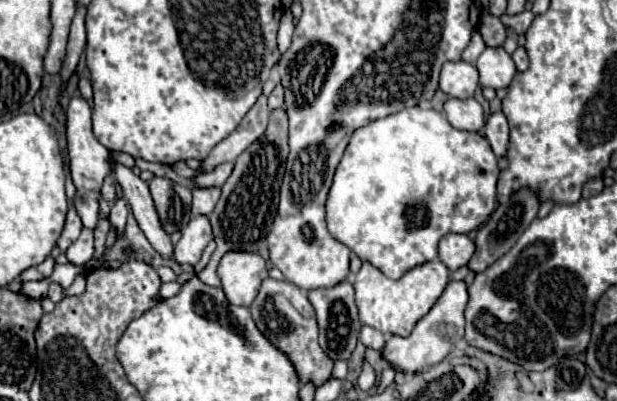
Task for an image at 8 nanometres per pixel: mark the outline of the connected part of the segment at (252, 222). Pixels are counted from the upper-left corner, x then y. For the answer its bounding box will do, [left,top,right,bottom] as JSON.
[197,109,289,287]

